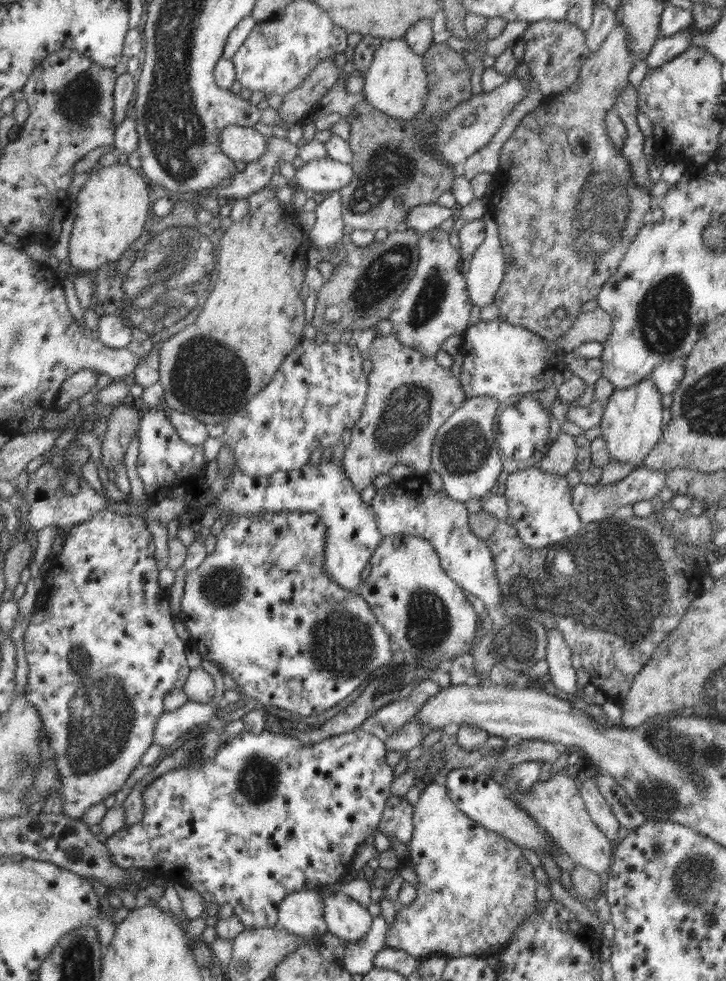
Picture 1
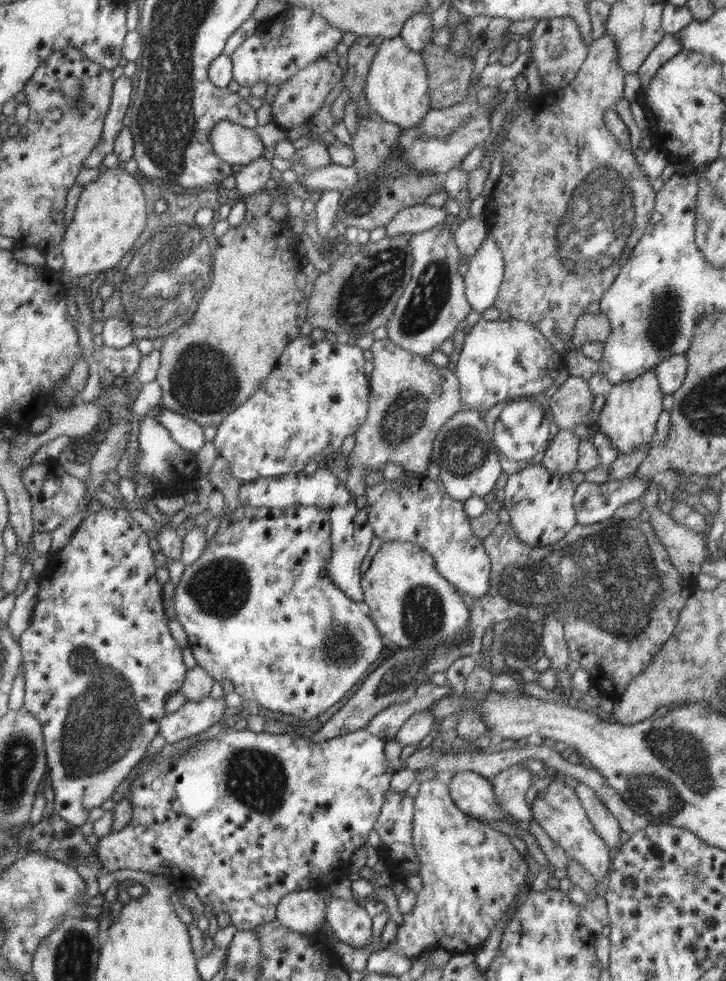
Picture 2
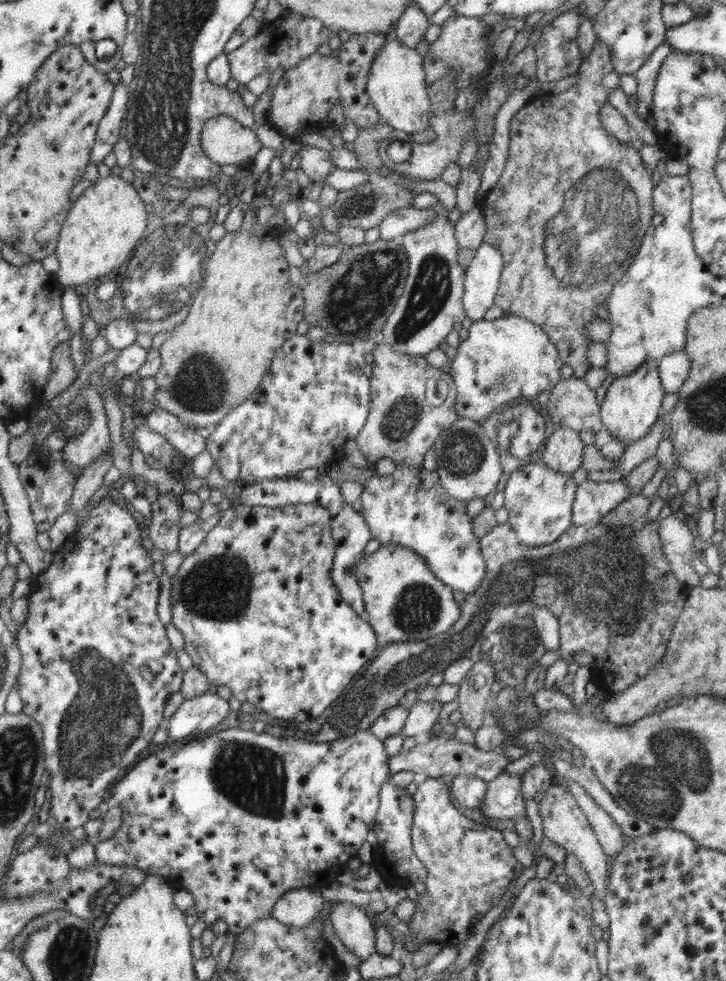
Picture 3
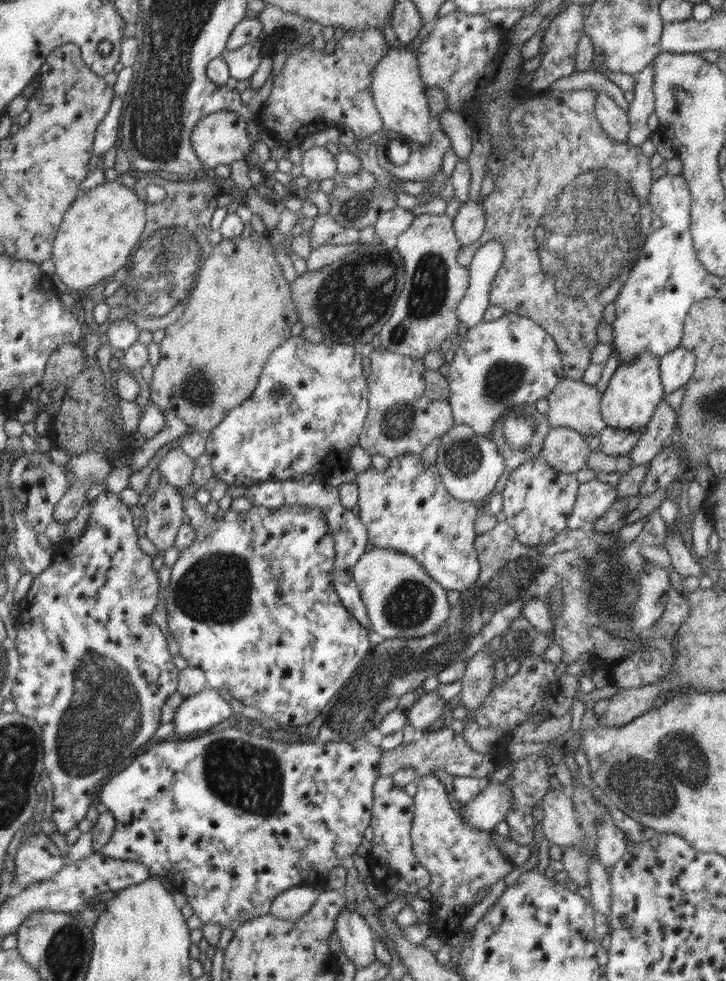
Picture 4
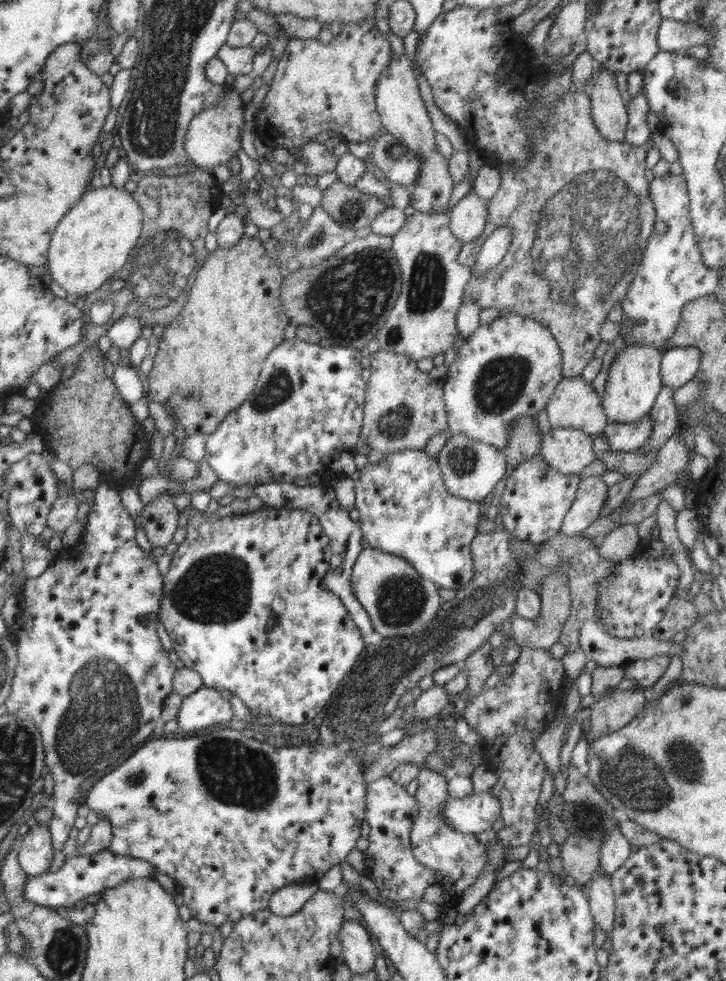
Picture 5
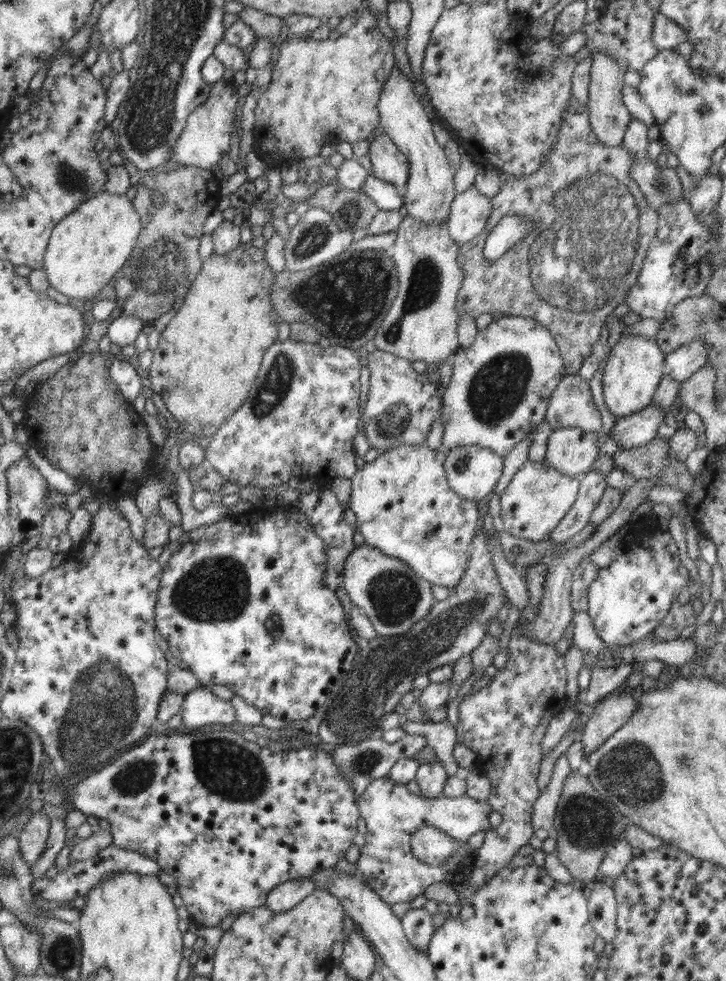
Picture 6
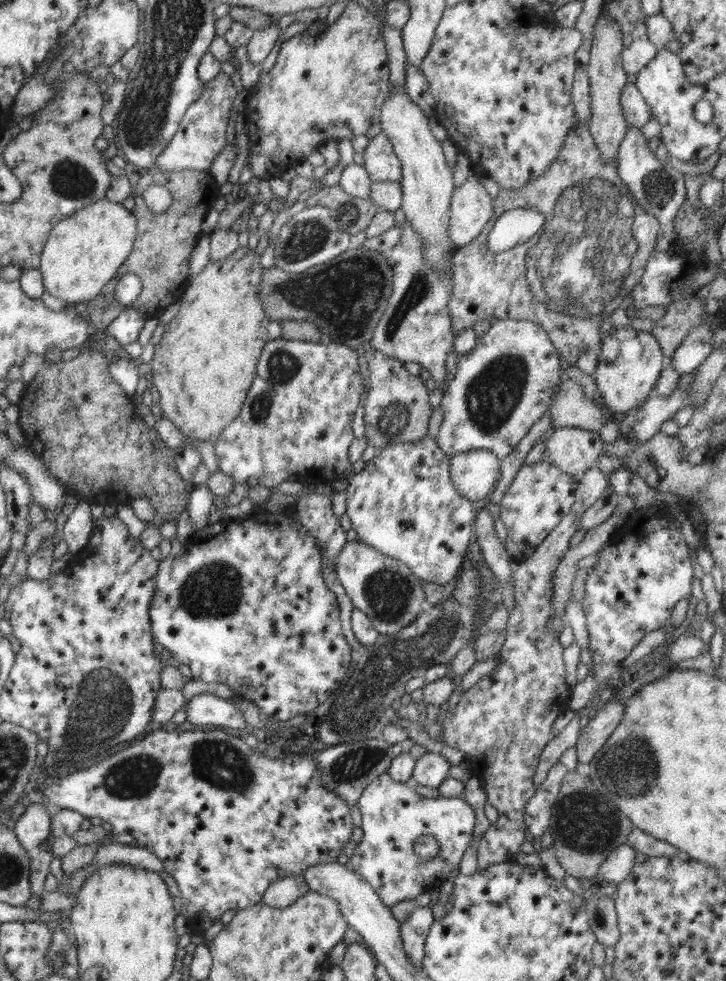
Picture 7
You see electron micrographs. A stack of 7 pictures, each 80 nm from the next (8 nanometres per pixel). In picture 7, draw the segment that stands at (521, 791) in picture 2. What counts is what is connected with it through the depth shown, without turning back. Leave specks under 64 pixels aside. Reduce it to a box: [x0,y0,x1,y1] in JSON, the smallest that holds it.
[348,773,476,907]

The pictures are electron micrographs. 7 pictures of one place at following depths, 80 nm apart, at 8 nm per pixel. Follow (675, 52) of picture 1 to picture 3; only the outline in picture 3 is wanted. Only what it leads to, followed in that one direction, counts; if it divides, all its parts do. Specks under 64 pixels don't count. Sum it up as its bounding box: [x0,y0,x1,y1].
[633,42,673,120]

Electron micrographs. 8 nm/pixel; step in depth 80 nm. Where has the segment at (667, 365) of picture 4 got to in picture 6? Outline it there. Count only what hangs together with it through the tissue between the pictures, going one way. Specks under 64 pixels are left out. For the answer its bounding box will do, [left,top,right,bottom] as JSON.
[663,340,708,383]

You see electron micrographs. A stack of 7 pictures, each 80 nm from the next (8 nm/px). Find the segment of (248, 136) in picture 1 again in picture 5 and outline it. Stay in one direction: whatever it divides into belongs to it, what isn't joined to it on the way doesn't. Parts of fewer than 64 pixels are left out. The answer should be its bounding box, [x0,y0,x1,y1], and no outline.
[183,87,245,170]

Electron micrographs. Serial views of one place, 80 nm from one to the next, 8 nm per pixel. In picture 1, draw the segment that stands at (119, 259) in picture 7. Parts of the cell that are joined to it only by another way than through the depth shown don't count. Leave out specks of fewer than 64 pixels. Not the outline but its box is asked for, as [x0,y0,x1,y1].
[68,163,150,273]

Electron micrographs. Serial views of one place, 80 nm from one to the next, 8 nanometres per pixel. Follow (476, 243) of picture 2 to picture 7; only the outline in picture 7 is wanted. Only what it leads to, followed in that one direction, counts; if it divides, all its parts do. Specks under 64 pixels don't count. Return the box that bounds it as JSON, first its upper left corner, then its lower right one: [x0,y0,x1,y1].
[448,177,493,247]

